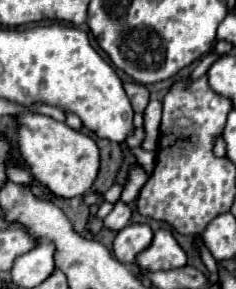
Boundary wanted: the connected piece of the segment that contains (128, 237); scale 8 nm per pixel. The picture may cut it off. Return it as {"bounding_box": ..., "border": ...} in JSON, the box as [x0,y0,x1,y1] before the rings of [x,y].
{"bounding_box":[113,224,153,262],"border":[[[129,224],[115,236],[113,252],[121,262],[133,262],[153,242],[153,230],[149,224]]]}

